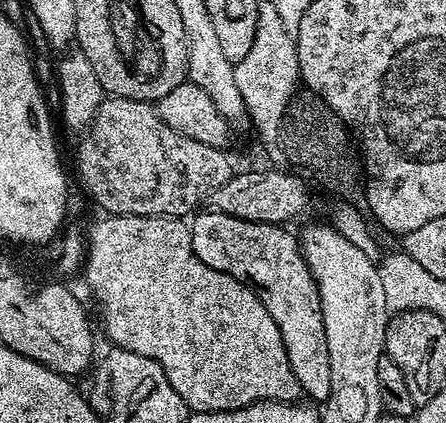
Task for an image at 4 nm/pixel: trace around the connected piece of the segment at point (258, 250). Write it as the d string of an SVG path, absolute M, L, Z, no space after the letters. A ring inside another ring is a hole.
M204 210L190 223L194 253L210 265L210 269L218 269L245 283L260 298L262 305L266 305L266 313L274 317L274 325L278 325L278 333L282 333L282 345L286 345L286 357L294 377L298 377L301 392L322 405L330 393L326 329L322 325L318 285L306 265L297 236L291 235L288 232L291 230L284 225L242 221L221 211Z

